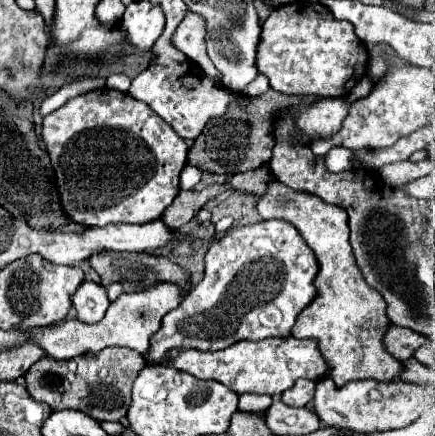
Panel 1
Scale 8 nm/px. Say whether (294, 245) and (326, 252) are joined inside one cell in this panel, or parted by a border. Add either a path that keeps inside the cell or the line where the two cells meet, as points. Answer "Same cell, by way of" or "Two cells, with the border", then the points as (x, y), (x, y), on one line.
Two cells, with the border (264, 221), (284, 220), (292, 224), (299, 231), (299, 234), (303, 236), (309, 248), (315, 253), (318, 262), (318, 272), (313, 282), (316, 291)

